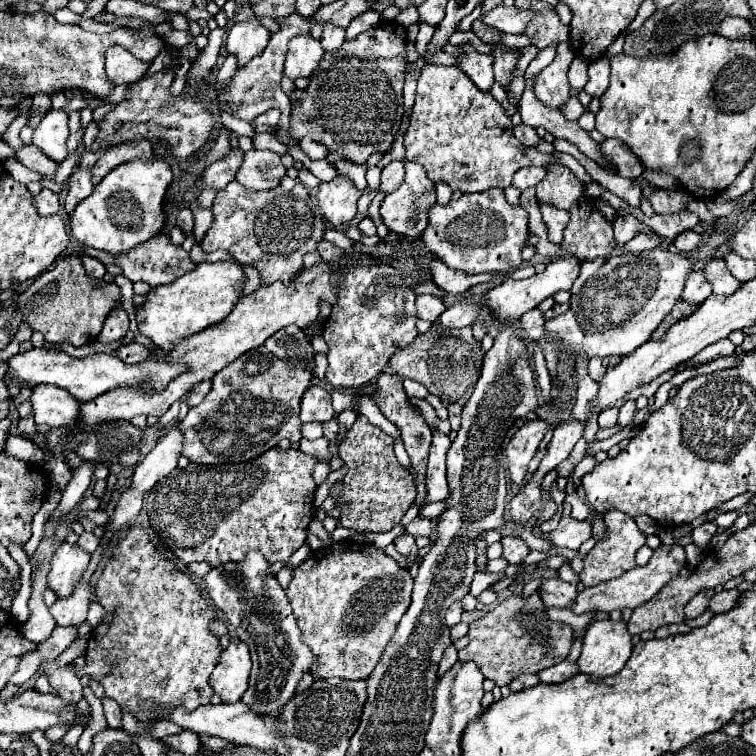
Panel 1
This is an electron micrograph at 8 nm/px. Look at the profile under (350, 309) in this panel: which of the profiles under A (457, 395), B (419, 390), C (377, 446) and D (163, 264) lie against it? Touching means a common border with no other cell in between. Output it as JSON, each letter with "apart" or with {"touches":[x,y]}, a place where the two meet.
{"A":{"touches":[399,349]},"B":"apart","C":"apart","D":"apart"}

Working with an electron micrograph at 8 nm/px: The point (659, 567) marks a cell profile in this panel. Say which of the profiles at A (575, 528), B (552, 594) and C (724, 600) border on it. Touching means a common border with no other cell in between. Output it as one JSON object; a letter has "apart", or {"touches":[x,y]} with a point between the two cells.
{"A":"apart","B":{"touches":[574,600]},"C":"apart"}

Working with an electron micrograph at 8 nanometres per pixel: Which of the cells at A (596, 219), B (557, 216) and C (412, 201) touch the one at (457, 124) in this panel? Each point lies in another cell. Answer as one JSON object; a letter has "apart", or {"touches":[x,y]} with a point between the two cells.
{"A":{"touches":[568,169]},"B":"apart","C":{"touches":[424,170]}}

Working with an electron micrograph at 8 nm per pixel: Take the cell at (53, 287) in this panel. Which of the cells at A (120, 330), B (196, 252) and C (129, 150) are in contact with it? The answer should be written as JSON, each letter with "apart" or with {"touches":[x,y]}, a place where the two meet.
{"A":{"touches":[103,323]},"B":"apart","C":"apart"}

